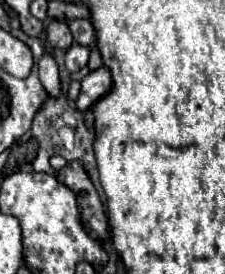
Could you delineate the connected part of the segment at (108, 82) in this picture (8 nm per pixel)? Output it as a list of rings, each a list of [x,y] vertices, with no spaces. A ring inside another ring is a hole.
[[[100,66],[92,72],[88,72],[82,82],[80,82],[80,96],[76,100],[76,108],[80,112],[84,112],[86,108],[90,108],[100,96],[104,96],[108,90],[112,88],[112,74],[108,72],[108,68]]]

